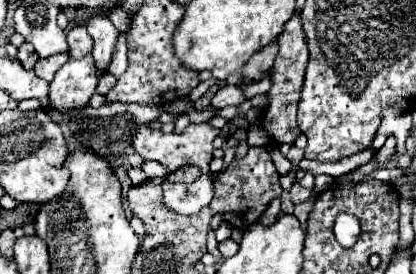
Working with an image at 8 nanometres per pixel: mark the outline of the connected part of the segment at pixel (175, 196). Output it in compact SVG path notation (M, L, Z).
M202 174L192 184L164 182L164 206L176 214L198 214L214 196L210 174Z

